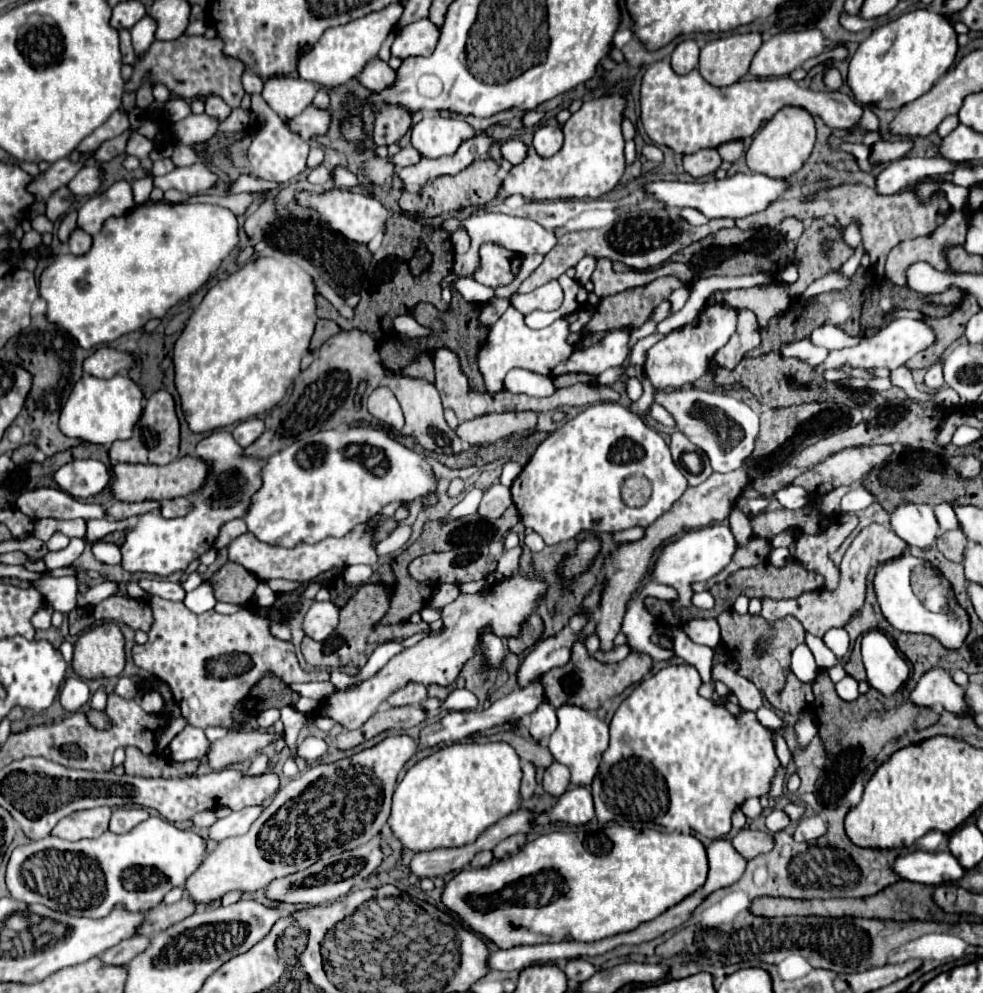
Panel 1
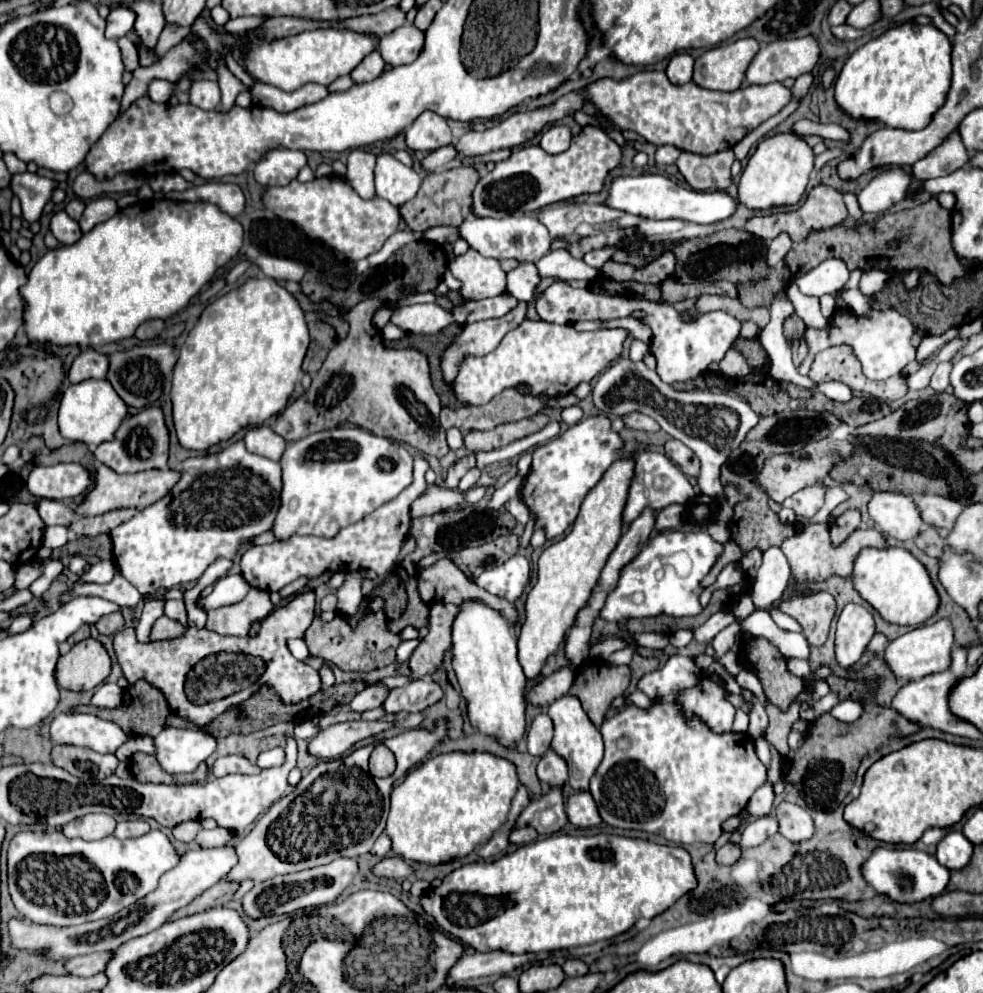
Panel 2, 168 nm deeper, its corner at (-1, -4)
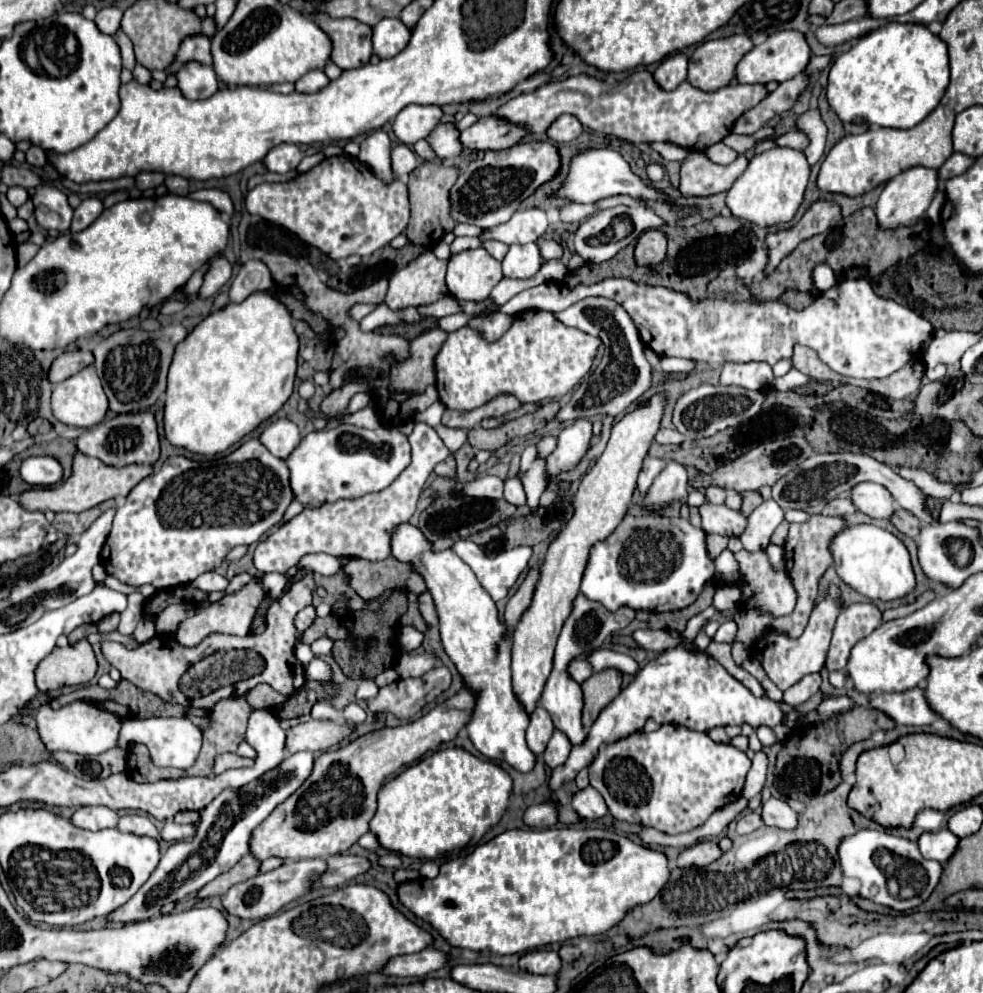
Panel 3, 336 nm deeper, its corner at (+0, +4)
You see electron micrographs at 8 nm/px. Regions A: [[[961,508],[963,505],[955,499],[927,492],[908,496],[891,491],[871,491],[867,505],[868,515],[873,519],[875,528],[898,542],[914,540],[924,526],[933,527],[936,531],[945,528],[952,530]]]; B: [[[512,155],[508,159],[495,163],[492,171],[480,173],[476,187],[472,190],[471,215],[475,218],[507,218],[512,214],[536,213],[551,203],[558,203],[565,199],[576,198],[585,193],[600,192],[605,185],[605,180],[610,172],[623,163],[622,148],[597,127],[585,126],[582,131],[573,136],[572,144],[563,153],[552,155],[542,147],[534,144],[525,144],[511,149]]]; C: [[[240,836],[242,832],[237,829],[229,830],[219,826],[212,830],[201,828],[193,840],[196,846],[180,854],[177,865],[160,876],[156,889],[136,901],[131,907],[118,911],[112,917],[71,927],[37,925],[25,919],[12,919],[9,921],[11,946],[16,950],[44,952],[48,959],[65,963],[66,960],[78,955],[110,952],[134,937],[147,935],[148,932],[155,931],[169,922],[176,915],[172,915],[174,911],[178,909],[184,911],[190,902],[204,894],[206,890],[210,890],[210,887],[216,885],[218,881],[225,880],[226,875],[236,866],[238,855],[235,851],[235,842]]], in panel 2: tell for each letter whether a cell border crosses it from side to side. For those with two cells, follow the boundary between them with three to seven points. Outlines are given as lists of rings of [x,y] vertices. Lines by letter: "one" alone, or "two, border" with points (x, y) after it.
A: two, border (911, 496), (910, 498), (920, 521), (924, 525)
B: one
C: two, border (229, 830), (230, 839), (226, 844), (211, 847), (195, 846)

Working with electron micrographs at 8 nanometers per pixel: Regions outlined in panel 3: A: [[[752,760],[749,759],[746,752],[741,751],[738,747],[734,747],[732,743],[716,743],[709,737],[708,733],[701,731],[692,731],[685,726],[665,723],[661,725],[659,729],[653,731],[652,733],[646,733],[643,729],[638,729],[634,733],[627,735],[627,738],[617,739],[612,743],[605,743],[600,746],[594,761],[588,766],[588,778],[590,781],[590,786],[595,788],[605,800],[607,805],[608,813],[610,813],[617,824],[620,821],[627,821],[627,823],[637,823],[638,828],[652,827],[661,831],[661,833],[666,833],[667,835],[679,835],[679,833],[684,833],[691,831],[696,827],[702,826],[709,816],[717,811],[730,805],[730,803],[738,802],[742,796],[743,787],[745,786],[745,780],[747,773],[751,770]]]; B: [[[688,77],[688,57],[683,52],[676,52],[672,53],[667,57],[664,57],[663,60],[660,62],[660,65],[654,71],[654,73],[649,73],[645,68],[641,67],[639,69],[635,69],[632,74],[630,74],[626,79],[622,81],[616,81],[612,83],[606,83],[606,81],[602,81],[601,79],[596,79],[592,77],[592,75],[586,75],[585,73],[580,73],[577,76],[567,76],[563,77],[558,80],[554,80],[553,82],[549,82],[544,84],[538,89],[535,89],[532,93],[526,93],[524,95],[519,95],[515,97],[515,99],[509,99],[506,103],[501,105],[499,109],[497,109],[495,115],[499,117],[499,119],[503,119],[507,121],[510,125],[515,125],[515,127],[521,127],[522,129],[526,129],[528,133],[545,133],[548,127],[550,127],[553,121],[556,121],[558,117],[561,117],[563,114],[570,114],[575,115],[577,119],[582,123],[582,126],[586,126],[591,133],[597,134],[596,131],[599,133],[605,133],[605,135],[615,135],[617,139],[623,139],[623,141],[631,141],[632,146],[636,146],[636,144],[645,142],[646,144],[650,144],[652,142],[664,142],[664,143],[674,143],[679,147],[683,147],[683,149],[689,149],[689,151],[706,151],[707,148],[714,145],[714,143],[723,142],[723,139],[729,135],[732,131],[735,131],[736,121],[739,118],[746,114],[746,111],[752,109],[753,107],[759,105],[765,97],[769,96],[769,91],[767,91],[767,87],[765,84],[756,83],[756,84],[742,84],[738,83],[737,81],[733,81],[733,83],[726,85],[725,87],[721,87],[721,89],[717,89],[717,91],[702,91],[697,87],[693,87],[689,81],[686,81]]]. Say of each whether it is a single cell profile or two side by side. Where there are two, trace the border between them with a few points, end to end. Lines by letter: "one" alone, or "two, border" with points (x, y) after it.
A: one
B: two, border (654, 73), (654, 80), (665, 90), (671, 90), (683, 80), (685, 81)

